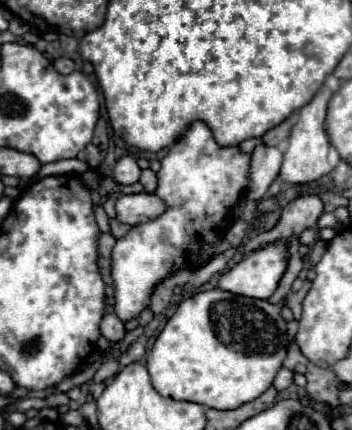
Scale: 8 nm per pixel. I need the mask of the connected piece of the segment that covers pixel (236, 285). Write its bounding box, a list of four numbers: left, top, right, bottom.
[218,241,286,299]

